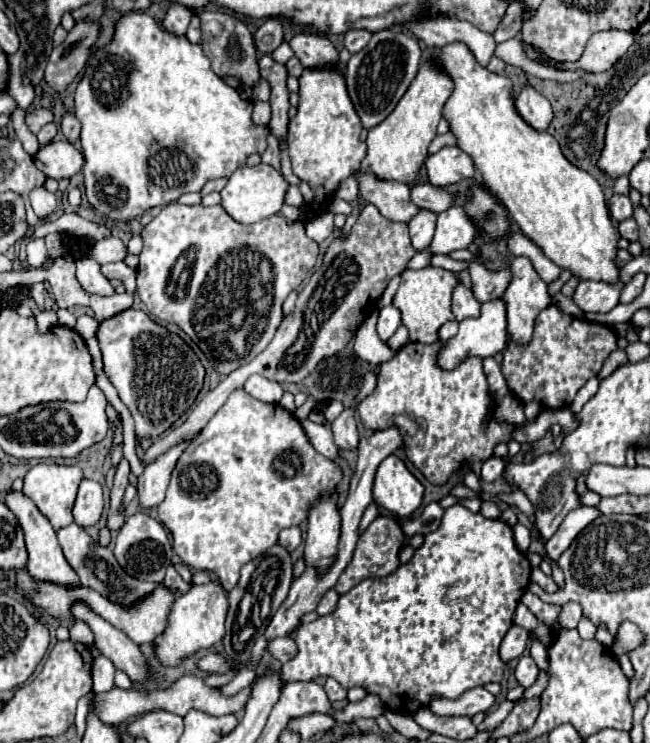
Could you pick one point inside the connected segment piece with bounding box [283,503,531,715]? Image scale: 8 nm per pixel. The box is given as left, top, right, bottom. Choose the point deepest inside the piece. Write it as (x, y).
(434, 627)

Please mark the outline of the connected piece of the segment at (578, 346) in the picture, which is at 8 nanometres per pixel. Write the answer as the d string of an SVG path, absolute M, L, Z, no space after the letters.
M551 303L537 315L535 331L527 345L507 341L501 369L509 389L523 403L541 401L543 407L567 407L585 381L597 375L605 357L615 349L617 337L613 329L607 325L589 323L587 319L571 317Z

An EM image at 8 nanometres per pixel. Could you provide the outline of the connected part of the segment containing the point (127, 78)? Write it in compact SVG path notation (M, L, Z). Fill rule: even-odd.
M127 13L125 17L121 17L115 37L113 41L99 49L87 63L85 69L85 77L79 83L77 91L75 91L75 117L81 121L81 147L83 147L83 155L85 155L85 167L83 167L83 175L85 175L85 197L89 201L89 205L99 211L101 215L105 215L107 219L121 223L121 221L133 221L139 219L143 213L147 213L151 207L157 205L167 205L171 201L177 201L183 193L189 191L201 191L201 187L209 181L209 179L219 179L219 177L229 177L235 169L243 167L247 157L251 153L259 153L263 155L263 151L267 149L267 135L269 129L267 127L257 127L251 121L251 113L253 113L253 103L251 101L243 101L241 95L229 87L227 83L223 83L221 77L217 77L211 71L209 59L205 57L201 45L193 45L189 43L185 37L175 37L175 35L167 35L167 31L163 31L153 17L149 17L147 13Z

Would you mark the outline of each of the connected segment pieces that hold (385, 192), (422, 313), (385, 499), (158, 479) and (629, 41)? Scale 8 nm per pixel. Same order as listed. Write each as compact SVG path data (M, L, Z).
M355 173L359 181L361 197L367 203L373 203L383 217L391 221L403 221L409 223L421 209L411 201L409 187L395 181L379 181L373 175L361 175Z
M431 265L419 271L407 269L401 275L401 285L393 297L393 305L401 311L401 321L409 329L411 341L435 343L439 339L439 327L455 319L455 315L451 313L451 295L455 285L459 285L459 277L453 271Z
M389 455L377 469L373 499L379 509L397 517L409 517L423 503L423 485L407 471L399 457Z
M189 441L173 447L171 451L163 453L155 463L147 465L143 475L137 481L137 493L139 493L139 503L145 509L157 507L163 499L165 499L165 491L167 491L167 483L171 477L171 471L179 459L179 455L183 453L183 447L187 447Z
M629 31L595 33L589 39L583 57L577 63L569 63L569 67L581 67L595 73L609 70L626 54L633 43L634 33Z

